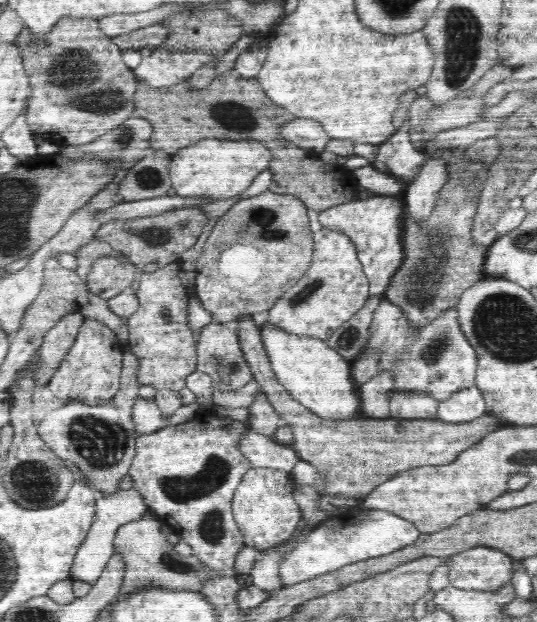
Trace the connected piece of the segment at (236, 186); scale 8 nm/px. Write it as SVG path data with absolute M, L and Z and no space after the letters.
M204 139L174 154L170 167L172 188L188 198L208 198L210 202L228 199L248 189L257 175L269 169L272 153L258 141Z

